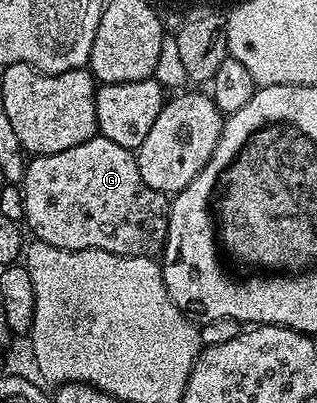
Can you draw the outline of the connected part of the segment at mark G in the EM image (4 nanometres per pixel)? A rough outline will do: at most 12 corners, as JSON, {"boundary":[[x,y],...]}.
{"boundary":[[97,135],[24,167],[50,247],[152,257],[169,198]]}

